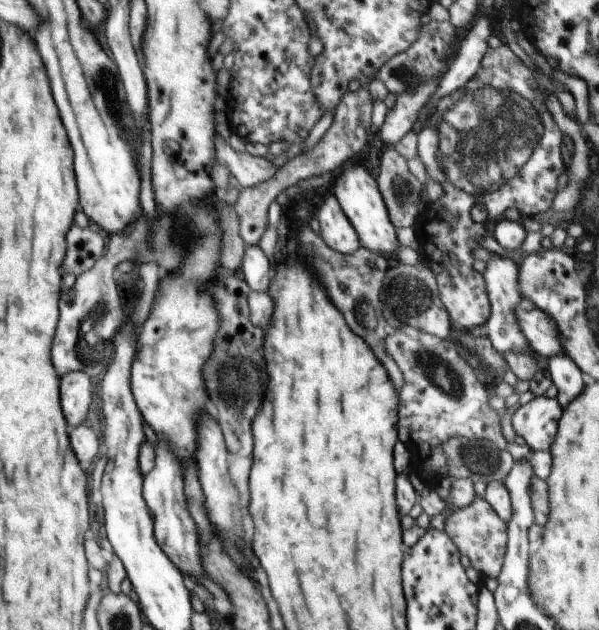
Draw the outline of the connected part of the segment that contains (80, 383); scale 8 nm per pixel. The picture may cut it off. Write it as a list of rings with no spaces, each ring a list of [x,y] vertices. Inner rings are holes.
[[[84,372],[66,374],[62,378],[62,402],[66,402],[66,418],[70,418],[70,426],[76,428],[86,420],[92,404],[92,384]]]

